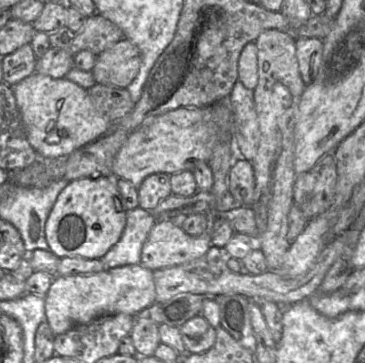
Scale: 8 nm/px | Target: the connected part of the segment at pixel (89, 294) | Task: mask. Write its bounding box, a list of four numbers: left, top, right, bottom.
[45,264,155,336]

